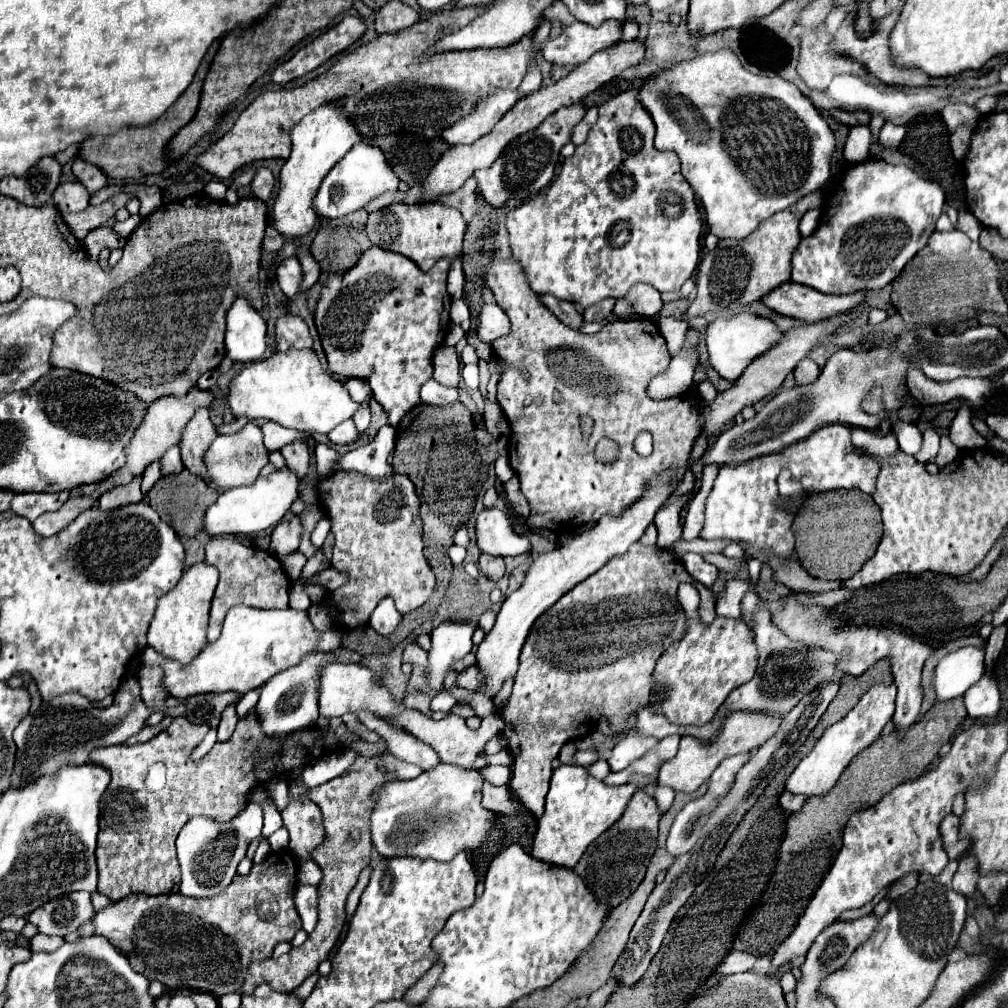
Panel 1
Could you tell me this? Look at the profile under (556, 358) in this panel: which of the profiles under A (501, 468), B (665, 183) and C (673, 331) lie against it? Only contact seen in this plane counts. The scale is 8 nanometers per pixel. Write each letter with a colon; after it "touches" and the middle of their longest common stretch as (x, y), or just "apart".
A: touches (509, 464)
B: touches (526, 275)
C: touches (663, 338)

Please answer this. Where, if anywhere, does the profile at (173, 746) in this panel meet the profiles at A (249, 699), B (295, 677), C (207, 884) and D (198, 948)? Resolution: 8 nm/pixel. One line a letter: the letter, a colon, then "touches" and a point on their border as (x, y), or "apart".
A: touches (247, 714)
B: touches (282, 736)
C: touches (185, 824)
D: touches (140, 892)

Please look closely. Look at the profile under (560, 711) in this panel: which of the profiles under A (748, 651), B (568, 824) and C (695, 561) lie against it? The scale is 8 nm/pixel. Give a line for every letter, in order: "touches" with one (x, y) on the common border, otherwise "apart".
A: touches (686, 619)
B: touches (547, 792)
C: touches (692, 576)

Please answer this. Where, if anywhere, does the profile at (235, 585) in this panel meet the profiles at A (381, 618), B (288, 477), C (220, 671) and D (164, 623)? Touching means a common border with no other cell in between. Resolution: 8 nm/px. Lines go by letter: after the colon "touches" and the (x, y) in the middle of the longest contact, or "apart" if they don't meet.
A: apart
B: touches (228, 535)
C: touches (247, 606)
D: touches (212, 596)

